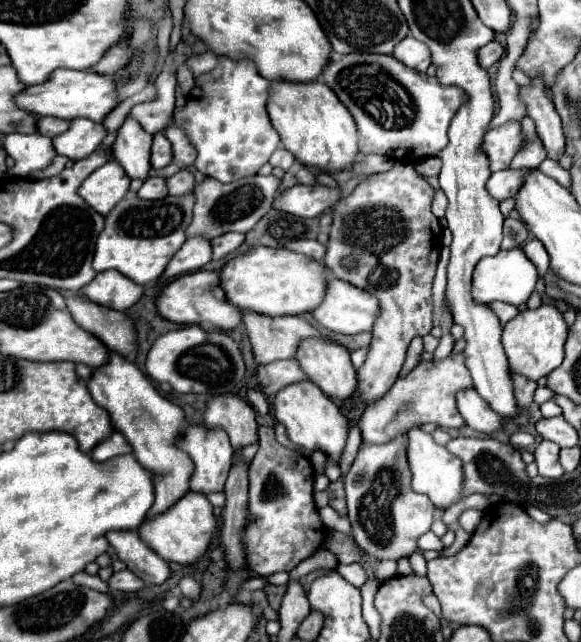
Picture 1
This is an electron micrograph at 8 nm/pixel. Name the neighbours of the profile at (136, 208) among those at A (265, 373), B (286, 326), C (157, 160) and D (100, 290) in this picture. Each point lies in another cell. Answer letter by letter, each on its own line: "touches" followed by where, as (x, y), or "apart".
A: apart
B: apart
C: apart
D: touches (122, 274)

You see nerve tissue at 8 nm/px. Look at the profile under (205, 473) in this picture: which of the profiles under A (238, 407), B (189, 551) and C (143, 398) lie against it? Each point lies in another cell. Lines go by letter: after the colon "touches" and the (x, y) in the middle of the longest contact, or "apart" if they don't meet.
A: touches (225, 433)
B: touches (198, 493)
C: touches (189, 455)

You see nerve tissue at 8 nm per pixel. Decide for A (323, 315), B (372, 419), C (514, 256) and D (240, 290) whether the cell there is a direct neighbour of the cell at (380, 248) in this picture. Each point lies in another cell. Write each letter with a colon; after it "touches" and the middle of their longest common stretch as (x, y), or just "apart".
A: touches (362, 290)
B: touches (385, 392)
C: apart
D: touches (324, 267)

